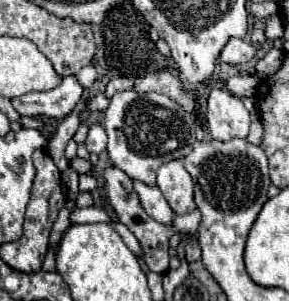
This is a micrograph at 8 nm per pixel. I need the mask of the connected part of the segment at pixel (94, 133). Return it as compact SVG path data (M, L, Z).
M91 125L89 127L89 135L87 135L87 141L85 141L89 153L103 153L105 151L105 145L107 145L107 133L101 125Z

